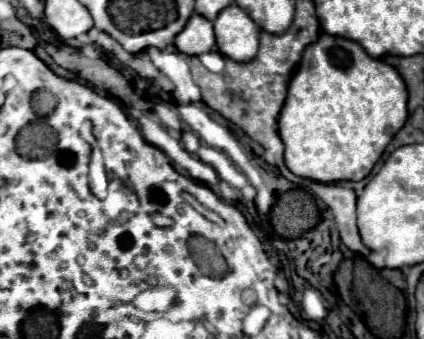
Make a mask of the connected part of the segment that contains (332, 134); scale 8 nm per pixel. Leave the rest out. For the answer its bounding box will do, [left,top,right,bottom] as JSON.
[278,34,408,182]

